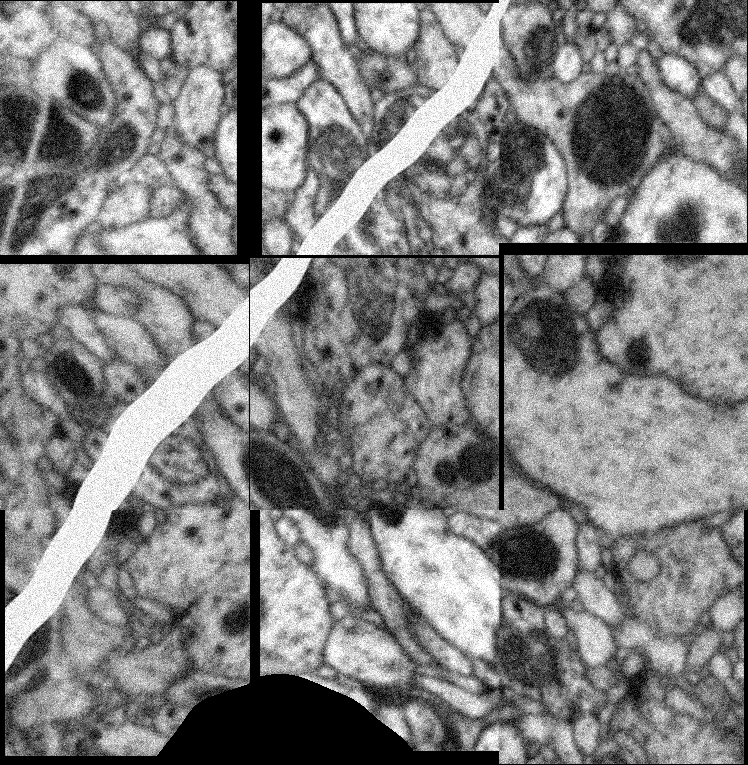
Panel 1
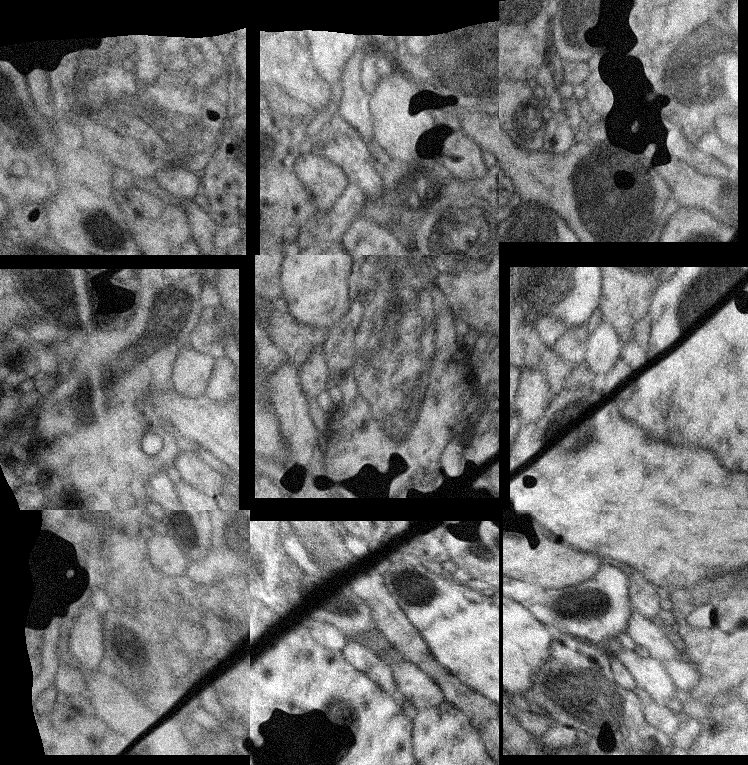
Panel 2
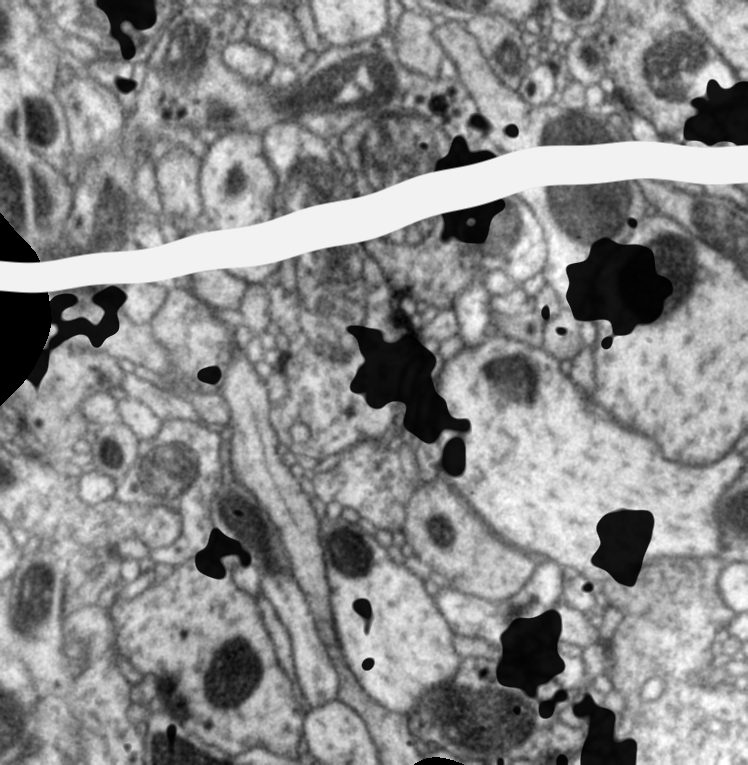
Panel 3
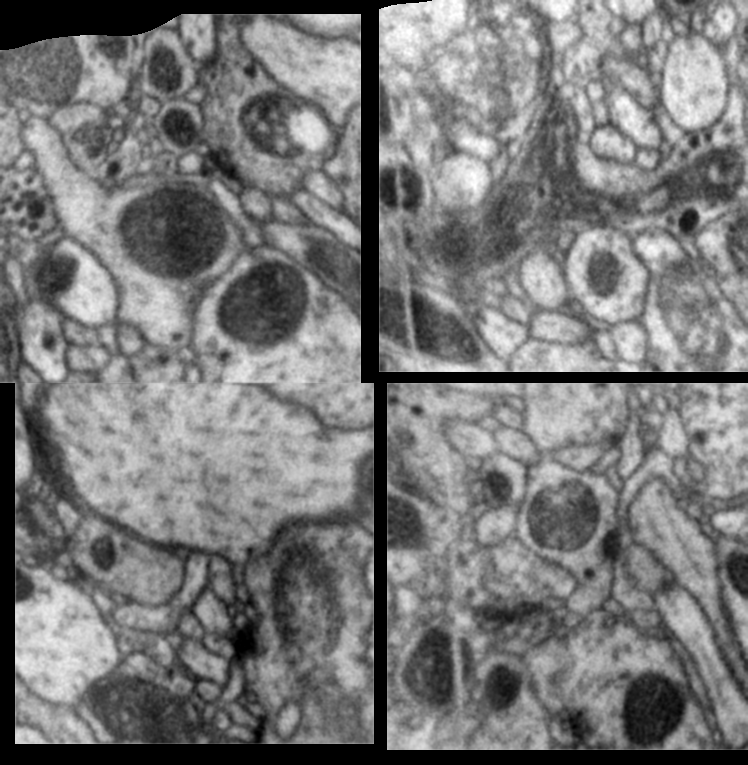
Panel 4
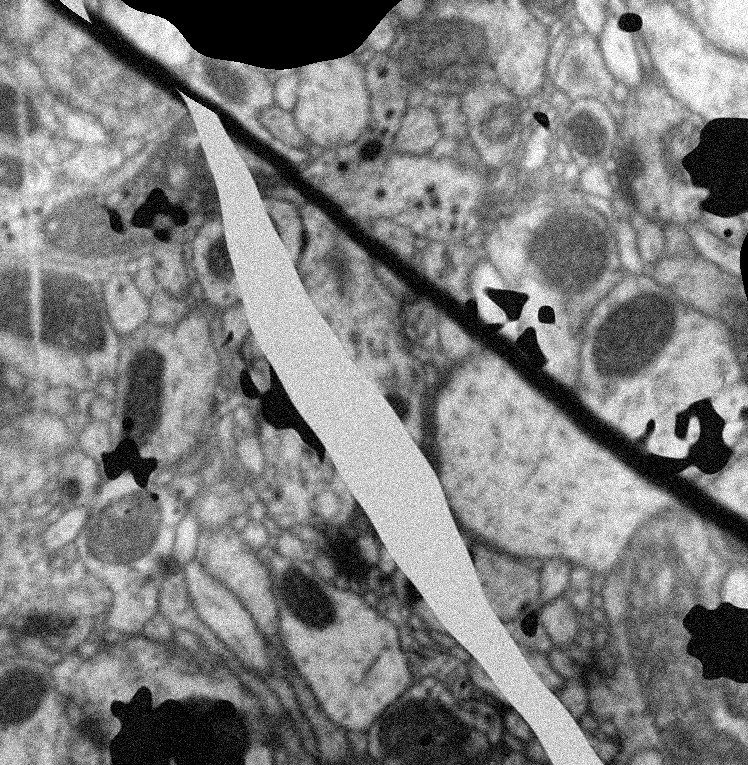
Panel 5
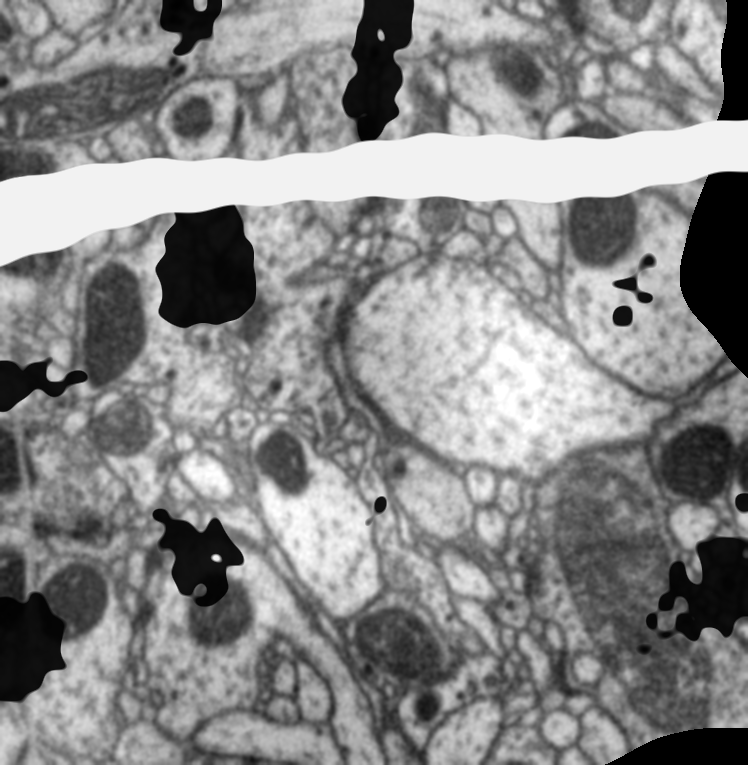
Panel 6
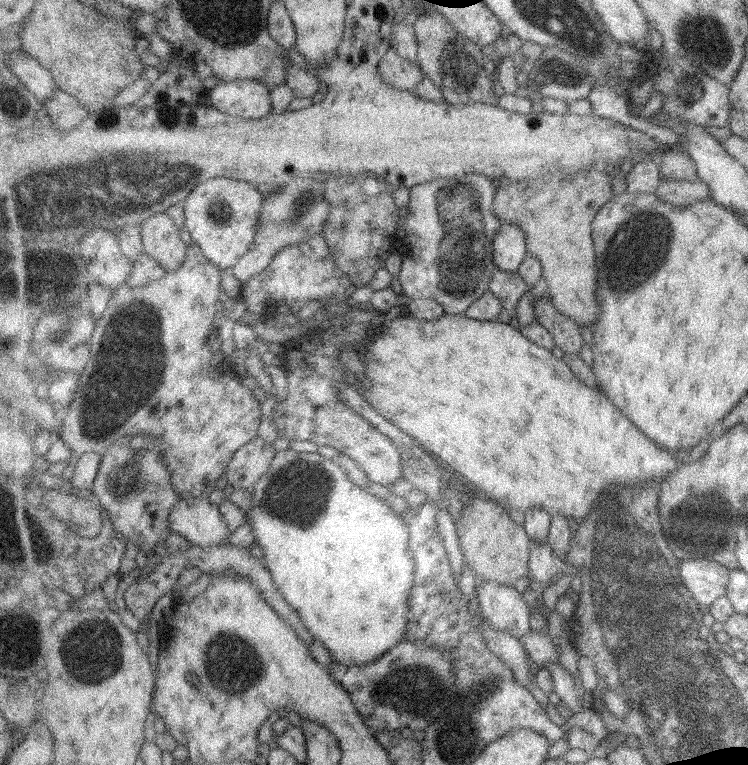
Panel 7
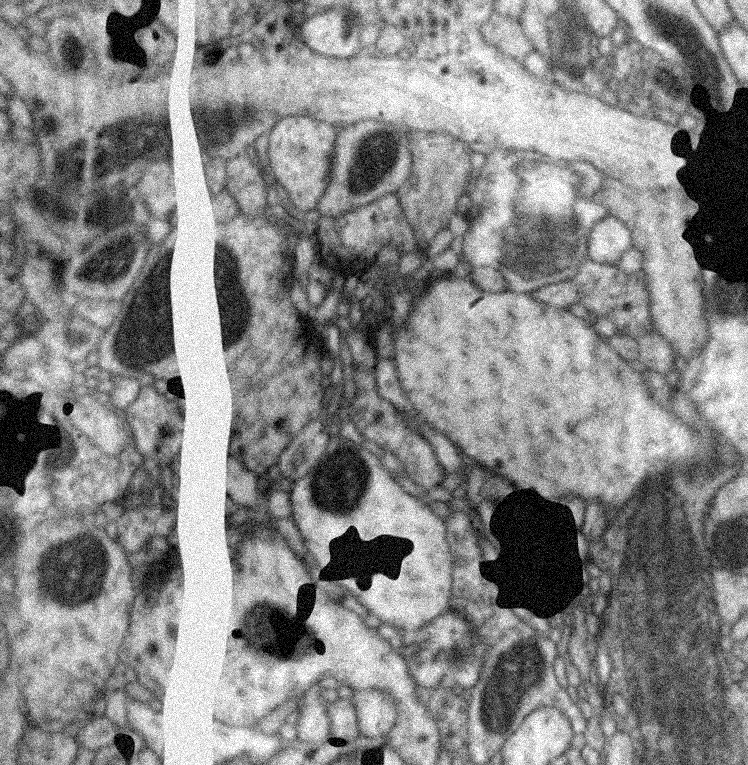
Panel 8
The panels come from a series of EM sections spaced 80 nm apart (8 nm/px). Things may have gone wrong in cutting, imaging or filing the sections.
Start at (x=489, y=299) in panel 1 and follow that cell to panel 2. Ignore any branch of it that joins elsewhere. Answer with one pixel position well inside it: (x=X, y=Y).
(x=535, y=396)

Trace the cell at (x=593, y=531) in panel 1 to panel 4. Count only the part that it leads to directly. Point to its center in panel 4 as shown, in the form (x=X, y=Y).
(x=221, y=574)

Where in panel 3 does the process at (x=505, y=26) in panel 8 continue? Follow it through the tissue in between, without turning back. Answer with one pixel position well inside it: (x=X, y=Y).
(x=421, y=51)

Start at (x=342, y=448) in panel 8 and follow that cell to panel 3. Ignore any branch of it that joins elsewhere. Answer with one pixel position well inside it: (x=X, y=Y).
(x=396, y=642)

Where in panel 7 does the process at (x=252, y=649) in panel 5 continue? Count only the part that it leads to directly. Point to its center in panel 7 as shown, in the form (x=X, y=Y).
(x=203, y=522)

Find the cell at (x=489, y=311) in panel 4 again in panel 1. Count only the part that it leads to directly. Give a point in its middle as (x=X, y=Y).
(x=127, y=206)

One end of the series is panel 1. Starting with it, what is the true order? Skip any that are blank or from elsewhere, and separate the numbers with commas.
1, 2, 3, 4, 5, 6, 7, 8

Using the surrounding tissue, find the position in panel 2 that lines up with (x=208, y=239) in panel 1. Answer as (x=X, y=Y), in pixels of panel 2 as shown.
(x=279, y=392)

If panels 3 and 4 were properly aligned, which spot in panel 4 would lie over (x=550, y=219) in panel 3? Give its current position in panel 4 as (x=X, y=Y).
(x=115, y=259)

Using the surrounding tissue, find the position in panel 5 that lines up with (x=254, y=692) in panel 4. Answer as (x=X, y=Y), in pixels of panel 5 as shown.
(x=615, y=722)

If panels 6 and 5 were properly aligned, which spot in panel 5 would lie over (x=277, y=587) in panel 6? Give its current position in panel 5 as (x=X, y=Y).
(x=294, y=712)

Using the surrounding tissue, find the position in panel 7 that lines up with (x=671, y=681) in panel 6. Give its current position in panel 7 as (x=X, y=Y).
(x=705, y=733)

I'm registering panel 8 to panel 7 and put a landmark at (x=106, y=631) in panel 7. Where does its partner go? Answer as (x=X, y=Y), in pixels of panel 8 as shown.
(x=91, y=548)

